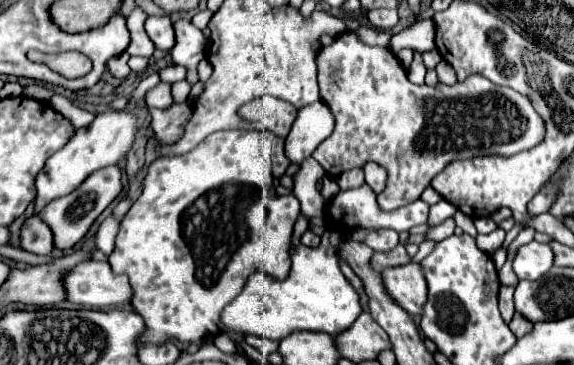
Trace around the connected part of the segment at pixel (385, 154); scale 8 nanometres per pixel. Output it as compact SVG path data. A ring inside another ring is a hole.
M345 31L335 37L329 47L321 47L317 53L317 67L321 83L319 95L335 117L335 131L319 145L315 159L331 177L339 177L343 171L363 167L369 161L383 165L389 173L387 187L379 195L379 205L383 205L383 209L397 209L419 199L431 179L455 159L473 159L483 155L510 157L535 147L545 135L543 121L533 109L531 101L517 91L493 85L481 75L471 75L467 81L451 87L441 83L437 87L413 85L407 79L405 67L389 47L367 45L355 31Z

